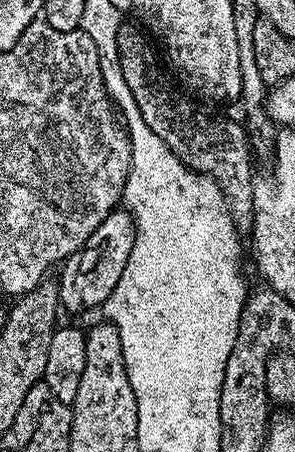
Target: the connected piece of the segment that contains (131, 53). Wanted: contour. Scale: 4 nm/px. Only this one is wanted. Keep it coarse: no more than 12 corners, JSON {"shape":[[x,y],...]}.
{"shape":[[121,22],[118,61],[142,121],[254,227],[248,132],[191,107],[149,36]]}

